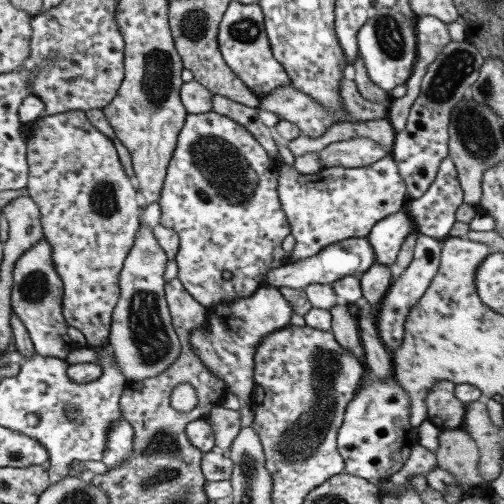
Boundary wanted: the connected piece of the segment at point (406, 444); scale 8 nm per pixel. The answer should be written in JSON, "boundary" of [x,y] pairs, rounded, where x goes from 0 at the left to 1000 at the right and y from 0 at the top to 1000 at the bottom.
{"boundary":[[[746,752],[732,768],[718,768],[720,758],[702,782],[702,788],[688,800],[667,861],[669,899],[681,911],[681,935],[694,944],[708,944],[712,950],[728,952],[742,962],[764,958],[784,937],[800,931],[800,921],[815,897],[815,889],[827,881],[825,849],[812,837],[813,798],[804,776],[782,752]]]}

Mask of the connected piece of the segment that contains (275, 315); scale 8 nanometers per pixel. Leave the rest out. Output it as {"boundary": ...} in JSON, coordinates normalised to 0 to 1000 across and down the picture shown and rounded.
{"boundary":[[[516,567],[494,587],[413,611],[409,645],[379,653],[373,681],[407,730],[442,756],[450,778],[464,782],[478,804],[488,804],[500,790],[504,770],[500,746],[508,687],[520,679],[520,667],[569,645],[577,625],[577,609],[554,575]]]}

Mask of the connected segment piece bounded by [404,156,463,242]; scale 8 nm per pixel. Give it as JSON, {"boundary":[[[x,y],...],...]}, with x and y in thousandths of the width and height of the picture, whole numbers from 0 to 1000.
{"boundary":[[[887,310],[871,323],[863,353],[847,377],[831,393],[808,395],[802,417],[827,450],[825,460],[875,480],[887,472],[887,462],[903,438],[903,417],[917,403],[917,397],[919,379],[905,347],[905,333]]]}

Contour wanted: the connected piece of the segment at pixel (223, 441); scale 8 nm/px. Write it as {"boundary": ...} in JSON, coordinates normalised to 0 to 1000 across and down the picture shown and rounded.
{"boundary":[[[437,804],[423,806],[399,831],[415,839],[423,857],[425,887],[435,889],[440,897],[454,891],[478,847],[474,815]]]}

